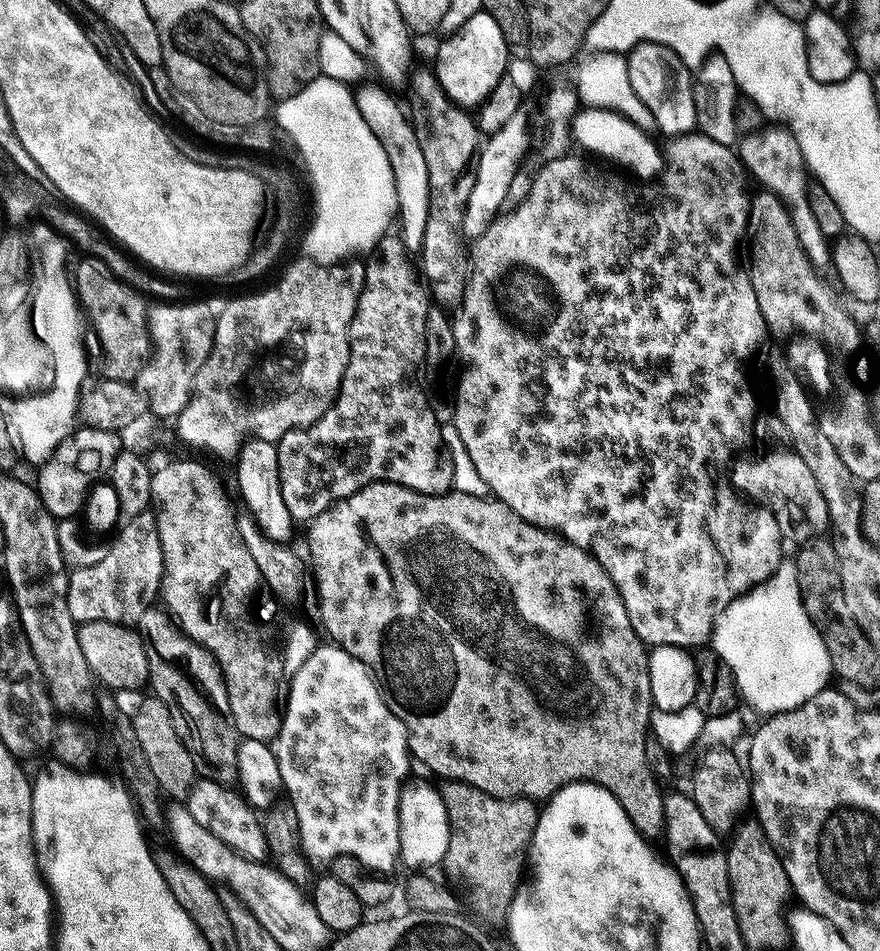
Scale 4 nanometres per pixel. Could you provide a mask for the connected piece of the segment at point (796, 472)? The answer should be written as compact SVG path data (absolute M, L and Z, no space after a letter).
M772 452L765 460L756 460L753 464L744 460L735 463L730 470L730 479L741 493L749 492L752 496L760 496L764 492L767 505L776 516L781 537L799 542L808 542L820 538L829 531L828 506L818 482L814 482L814 474L810 474L810 466L802 462L797 452Z

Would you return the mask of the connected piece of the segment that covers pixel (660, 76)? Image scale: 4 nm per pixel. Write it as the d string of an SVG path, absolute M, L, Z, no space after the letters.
M642 42L626 53L628 57L628 73L630 86L634 86L634 94L642 98L642 106L654 114L654 122L659 131L665 132L665 137L685 135L697 127L696 107L694 106L693 73L666 46L658 42Z

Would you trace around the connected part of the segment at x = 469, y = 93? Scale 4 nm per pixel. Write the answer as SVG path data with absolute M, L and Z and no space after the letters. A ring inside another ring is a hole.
M481 10L470 18L457 32L451 33L440 44L436 52L434 71L442 90L453 103L465 110L479 109L484 99L498 86L500 79L509 71L510 49L498 22L490 14Z

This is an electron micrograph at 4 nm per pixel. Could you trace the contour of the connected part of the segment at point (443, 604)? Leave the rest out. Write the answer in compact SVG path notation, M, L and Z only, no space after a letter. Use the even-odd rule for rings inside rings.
M376 480L373 484L367 484L362 490L350 494L344 500L338 501L337 504L332 504L325 512L318 514L311 520L307 528L309 556L307 556L307 559L310 561L311 575L314 577L314 592L320 595L320 620L324 623L325 630L328 631L327 639L336 647L346 650L346 654L358 658L358 662L362 662L367 666L376 683L380 685L380 692L384 696L386 706L390 706L390 710L402 722L402 726L406 726L408 750L413 761L421 760L434 775L440 776L439 778L466 782L499 800L526 799L533 802L544 802L547 801L549 796L555 794L560 788L565 788L568 784L577 782L597 784L606 790L610 790L610 794L614 794L614 798L618 798L618 802L622 806L622 810L626 810L630 822L634 822L636 829L645 838L659 837L663 833L664 796L662 791L660 792L657 776L648 769L645 755L646 736L650 732L653 710L652 695L650 694L650 670L648 669L649 649L644 641L638 638L638 634L634 634L634 626L630 626L626 606L622 602L610 574L606 574L606 570L602 570L600 563L593 559L588 552L569 543L563 536L549 532L547 528L539 528L522 518L518 518L518 514L514 514L514 510L510 510L510 506L506 506L501 500L495 499L491 495L475 496L474 494L462 494L453 490L443 492L441 496L431 496L385 480Z

